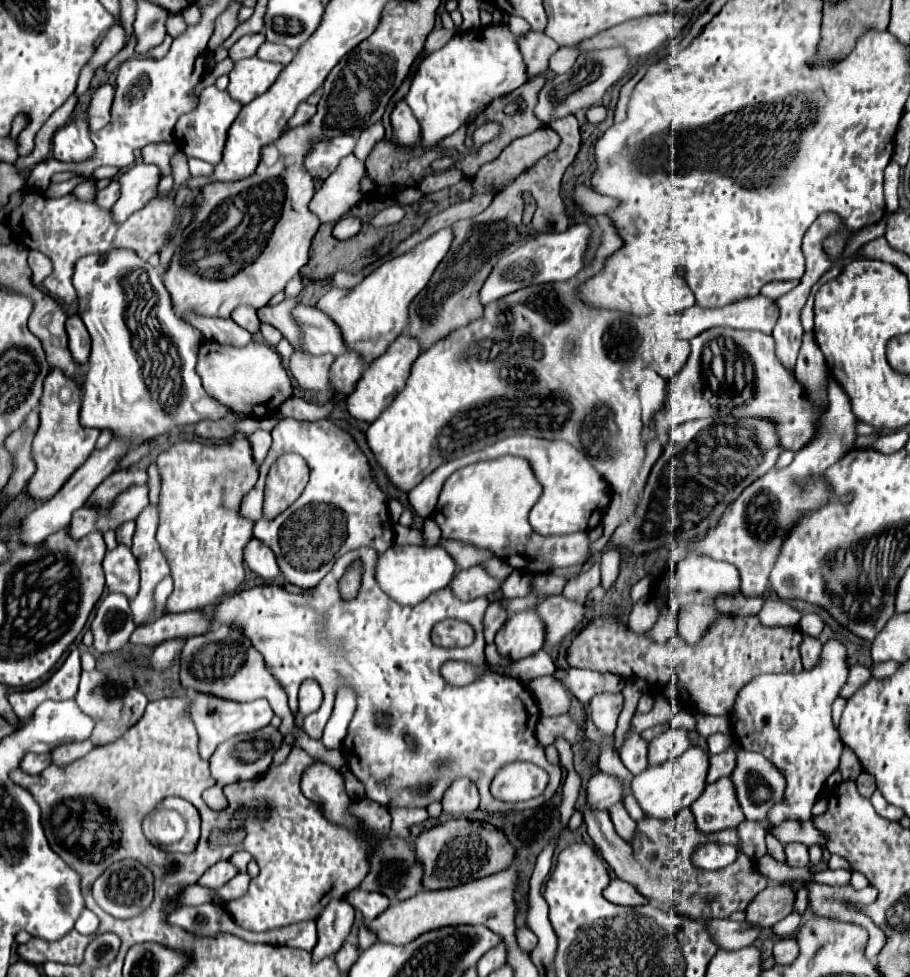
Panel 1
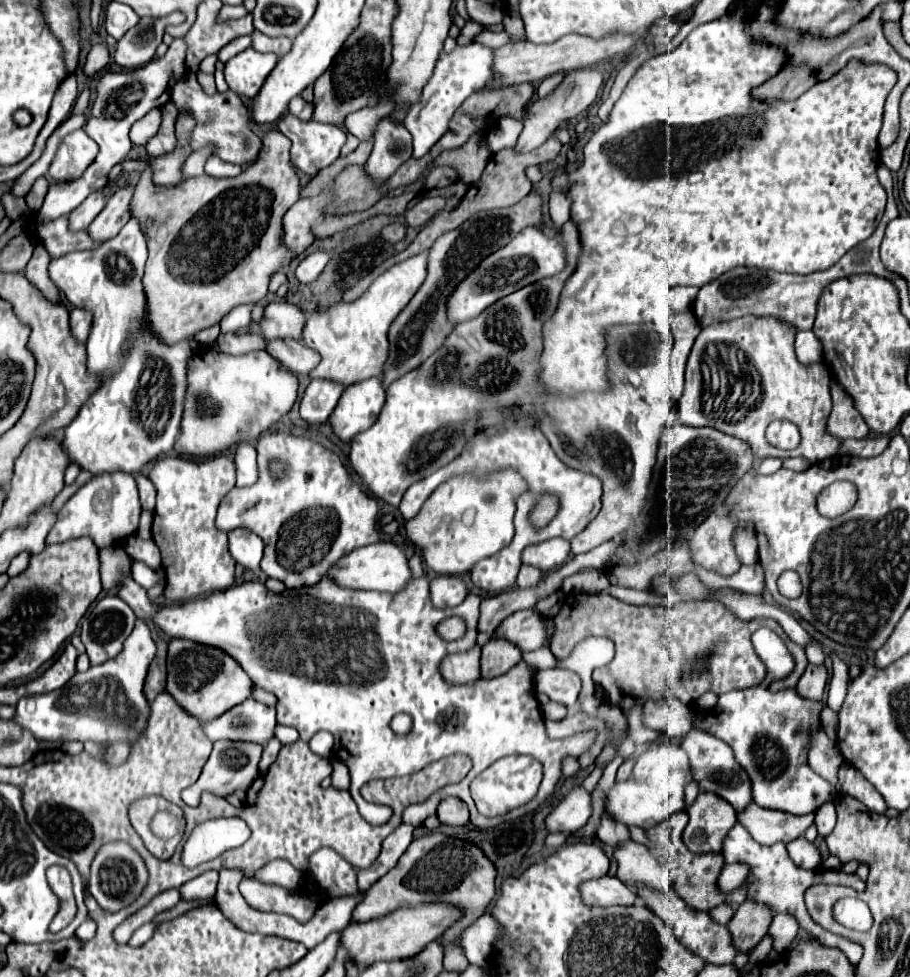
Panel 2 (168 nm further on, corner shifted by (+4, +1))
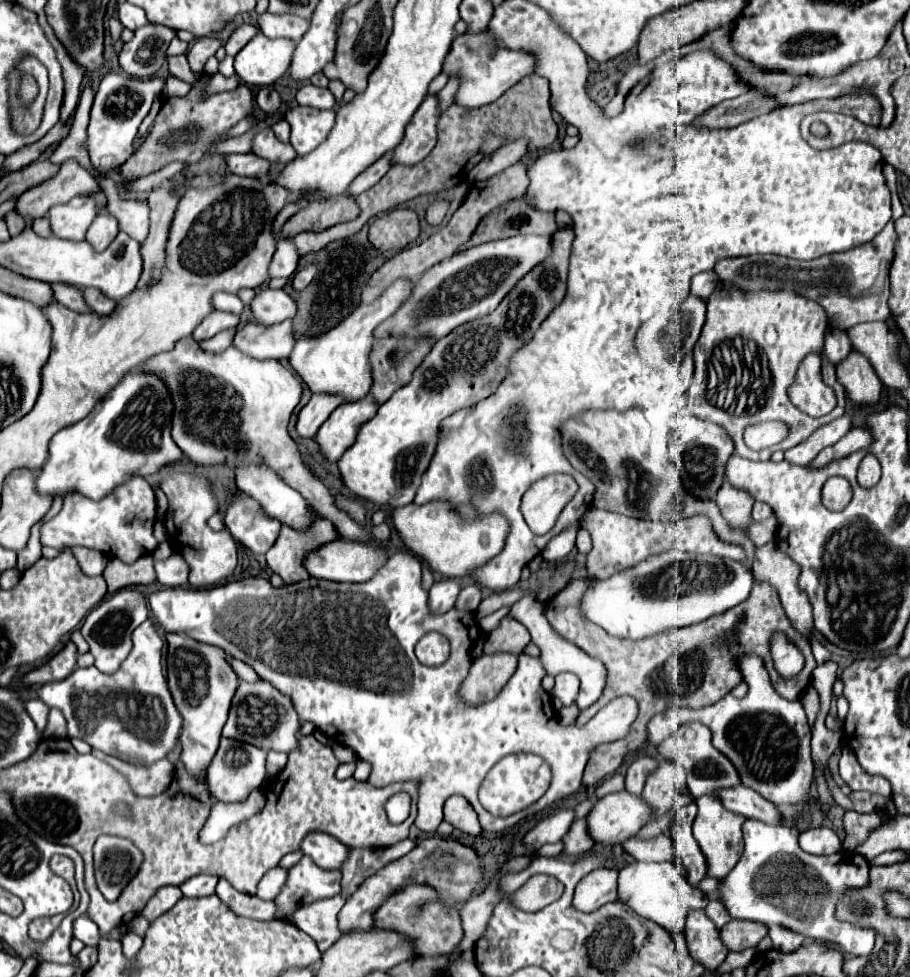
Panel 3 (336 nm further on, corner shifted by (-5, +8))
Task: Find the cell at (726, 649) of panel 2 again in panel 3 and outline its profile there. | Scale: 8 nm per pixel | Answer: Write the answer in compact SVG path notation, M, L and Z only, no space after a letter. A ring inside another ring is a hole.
M571 580L555 598L551 598L545 604L545 614L551 628L559 636L567 638L569 642L575 642L591 658L601 660L607 670L607 682L601 698L595 702L595 706L579 714L577 726L585 726L607 702L611 702L617 696L629 694L639 704L639 716L633 722L627 738L609 744L599 744L595 746L595 750L591 750L591 758L583 774L583 784L587 788L599 784L601 778L607 778L607 774L615 774L623 758L629 752L639 750L647 742L647 722L655 714L671 706L703 708L729 694L743 680L735 668L735 660L733 660L735 652L759 654L769 670L773 688L777 690L777 694L781 694L787 700L797 700L799 694L803 694L803 690L811 682L811 672L817 666L809 642L791 628L789 618L785 616L783 606L779 602L779 596L775 594L775 588L767 586L767 582L755 582L749 598L721 616L713 616L701 624L693 624L681 630L667 630L643 640L623 640L623 638L609 636L597 624L585 620L579 614L579 600L583 596L583 590L587 590L587 582ZM775 630L783 632L789 638L789 642L793 642L805 656L805 670L801 670L793 678L783 678L779 672L775 672L775 666L771 662L771 632Z

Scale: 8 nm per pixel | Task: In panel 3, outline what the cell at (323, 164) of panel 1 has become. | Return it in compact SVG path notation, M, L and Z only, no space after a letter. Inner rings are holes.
M295 106L285 112L291 124L291 144L299 156L315 150L331 132L335 124L333 110L315 110L309 106Z

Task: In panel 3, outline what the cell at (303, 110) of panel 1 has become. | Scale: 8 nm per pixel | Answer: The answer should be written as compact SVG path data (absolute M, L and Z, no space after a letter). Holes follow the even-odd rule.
M307 84L307 86L299 88L297 102L303 106L313 106L313 108L333 108L335 96L329 92L329 88L319 88L319 86Z

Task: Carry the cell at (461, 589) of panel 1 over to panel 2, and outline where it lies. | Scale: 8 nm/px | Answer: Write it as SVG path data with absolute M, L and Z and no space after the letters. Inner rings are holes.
M436 575L430 579L430 597L436 607L456 607L468 593L468 585L458 575Z

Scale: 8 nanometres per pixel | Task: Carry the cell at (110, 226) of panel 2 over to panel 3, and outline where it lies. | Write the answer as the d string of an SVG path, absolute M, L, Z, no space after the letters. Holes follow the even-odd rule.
M99 212L95 222L87 230L87 242L93 246L95 252L103 252L117 236L117 220L109 212Z

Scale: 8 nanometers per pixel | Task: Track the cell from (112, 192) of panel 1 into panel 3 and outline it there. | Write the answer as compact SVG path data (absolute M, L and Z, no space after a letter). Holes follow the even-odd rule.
M75 196L71 202L53 206L47 212L53 236L73 242L85 240L87 228L95 216L97 216L97 206L93 196Z

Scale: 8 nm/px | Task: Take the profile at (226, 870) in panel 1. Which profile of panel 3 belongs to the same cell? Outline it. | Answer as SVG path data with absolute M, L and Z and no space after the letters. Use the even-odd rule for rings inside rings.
M199 874L189 878L187 882L183 882L179 888L183 892L183 896L187 898L199 898L199 896L211 896L215 894L215 884L217 884L217 876L209 876L209 874Z

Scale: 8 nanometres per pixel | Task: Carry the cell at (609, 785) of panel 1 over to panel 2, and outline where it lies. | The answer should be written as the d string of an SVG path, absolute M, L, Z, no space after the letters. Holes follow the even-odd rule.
M576 785L560 801L560 805L546 817L546 829L550 833L556 831L574 833L588 823L590 815L592 815L592 793L588 793L582 785Z

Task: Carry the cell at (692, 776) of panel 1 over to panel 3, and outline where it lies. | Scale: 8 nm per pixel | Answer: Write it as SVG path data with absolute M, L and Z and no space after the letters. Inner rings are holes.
M625 790L607 794L605 798L597 800L587 814L589 838L599 846L623 844L647 824L649 816L651 808L641 796L633 796Z

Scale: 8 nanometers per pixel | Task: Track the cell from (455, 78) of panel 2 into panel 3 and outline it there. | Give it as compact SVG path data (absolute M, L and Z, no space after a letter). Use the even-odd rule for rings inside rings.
M427 96L403 134L399 146L391 150L391 164L417 164L421 162L437 142L437 96Z

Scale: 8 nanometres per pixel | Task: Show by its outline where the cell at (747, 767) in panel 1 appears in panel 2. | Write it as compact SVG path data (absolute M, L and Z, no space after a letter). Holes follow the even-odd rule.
M692 729L682 741L682 749L688 753L690 767L692 767L692 779L700 783L700 791L710 791L710 793L720 795L736 811L746 809L746 805L750 805L752 795L750 795L750 779L746 777L746 769L742 769L738 761L734 761L734 751L724 741L720 741L718 737L702 729Z

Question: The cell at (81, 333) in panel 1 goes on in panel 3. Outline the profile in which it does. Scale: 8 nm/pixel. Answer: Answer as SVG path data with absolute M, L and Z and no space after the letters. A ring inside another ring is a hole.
M87 288L85 292L85 300L87 304L93 308L93 312L97 314L111 314L113 308L117 306L117 302L111 302L111 298L107 298L103 292L95 290L95 288Z

